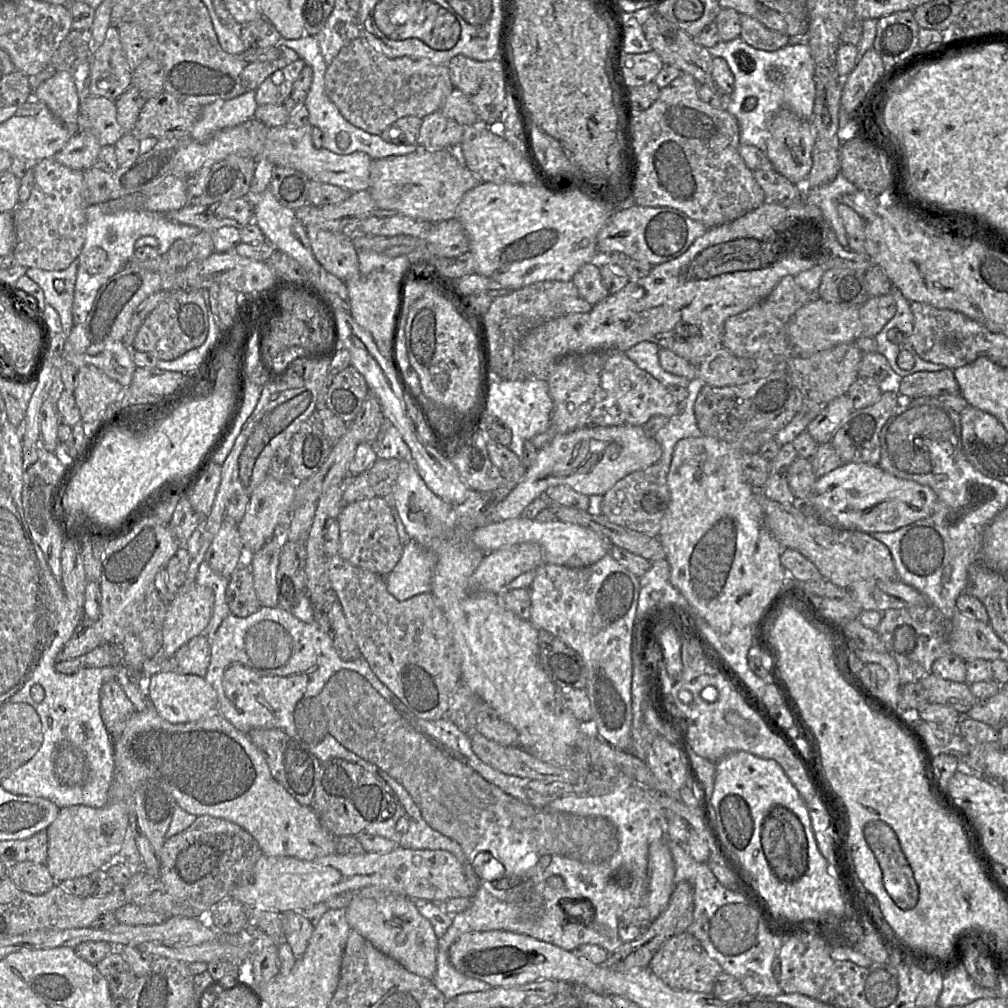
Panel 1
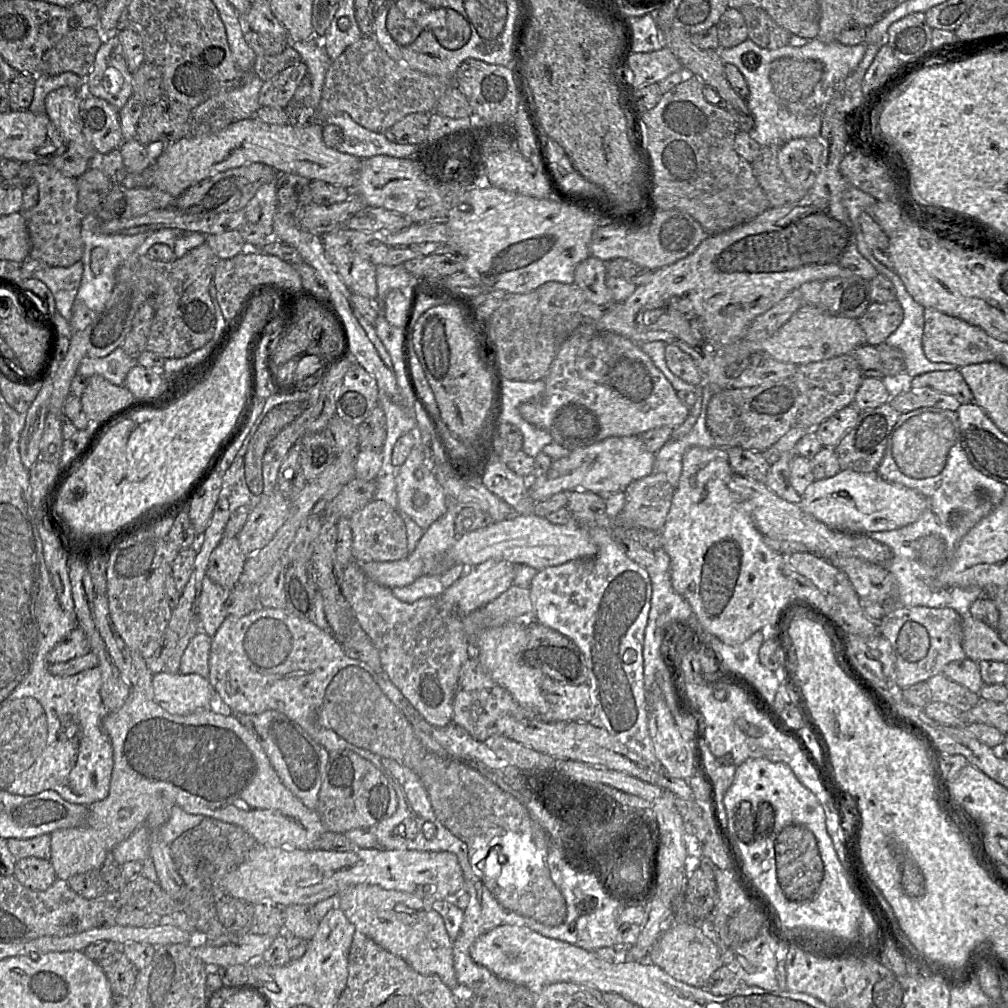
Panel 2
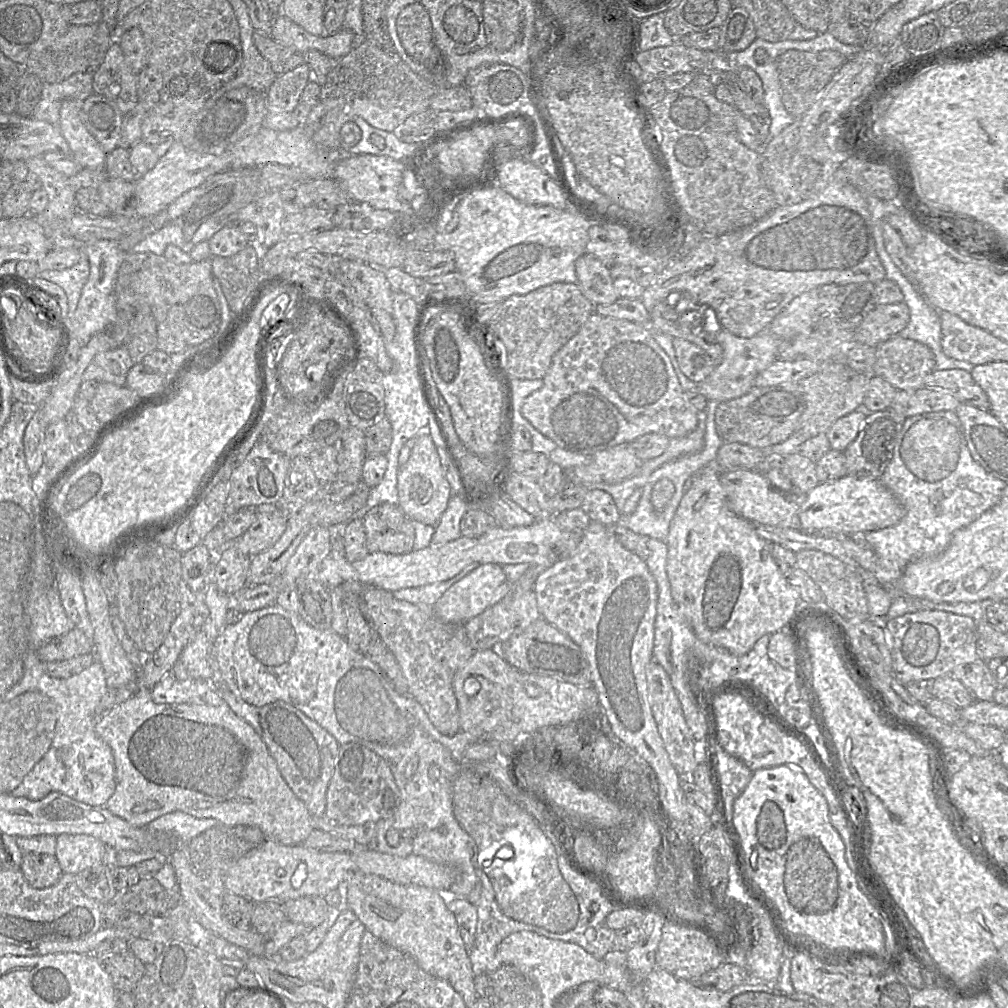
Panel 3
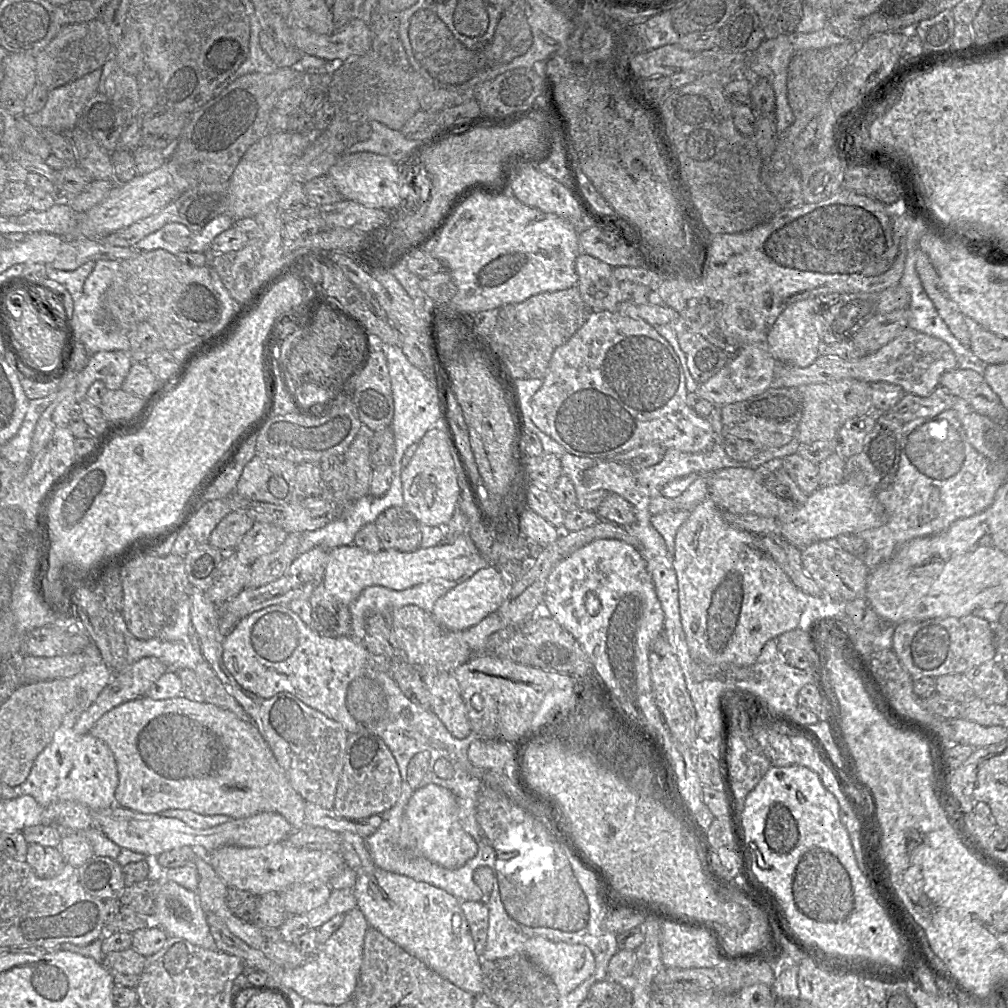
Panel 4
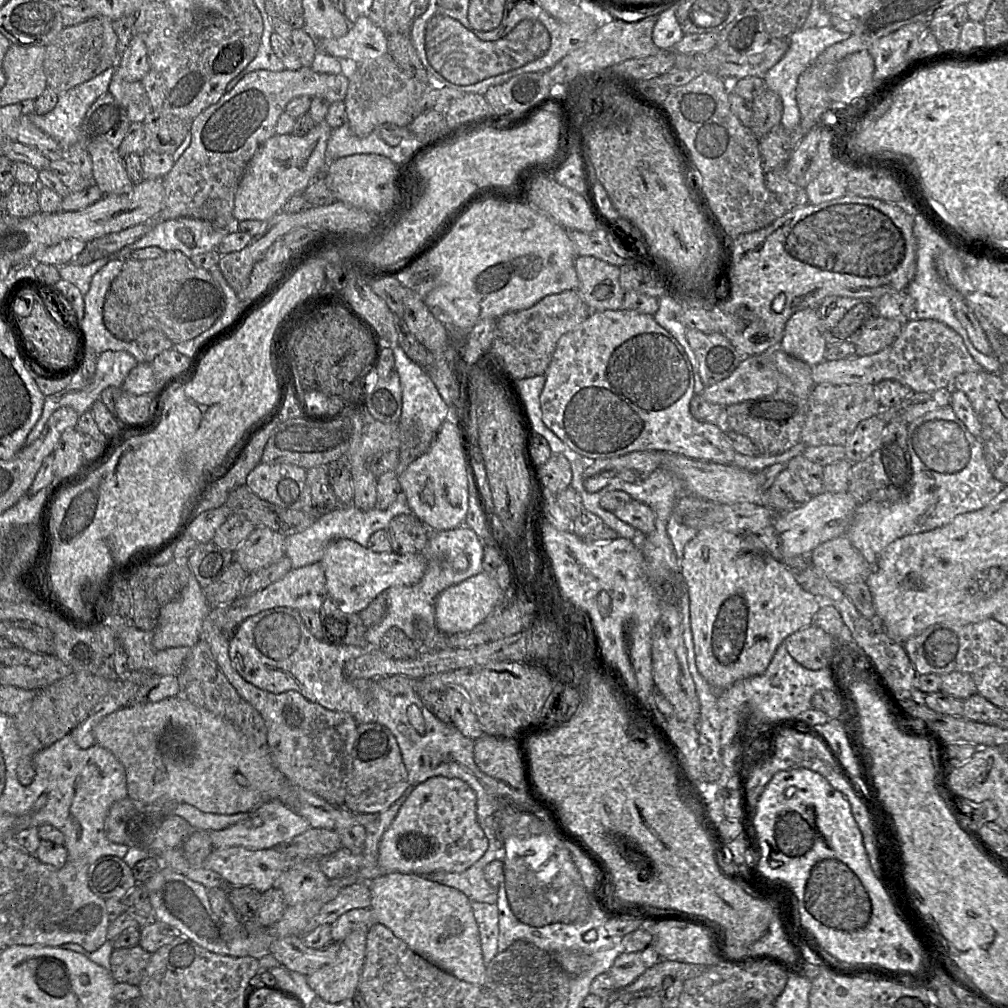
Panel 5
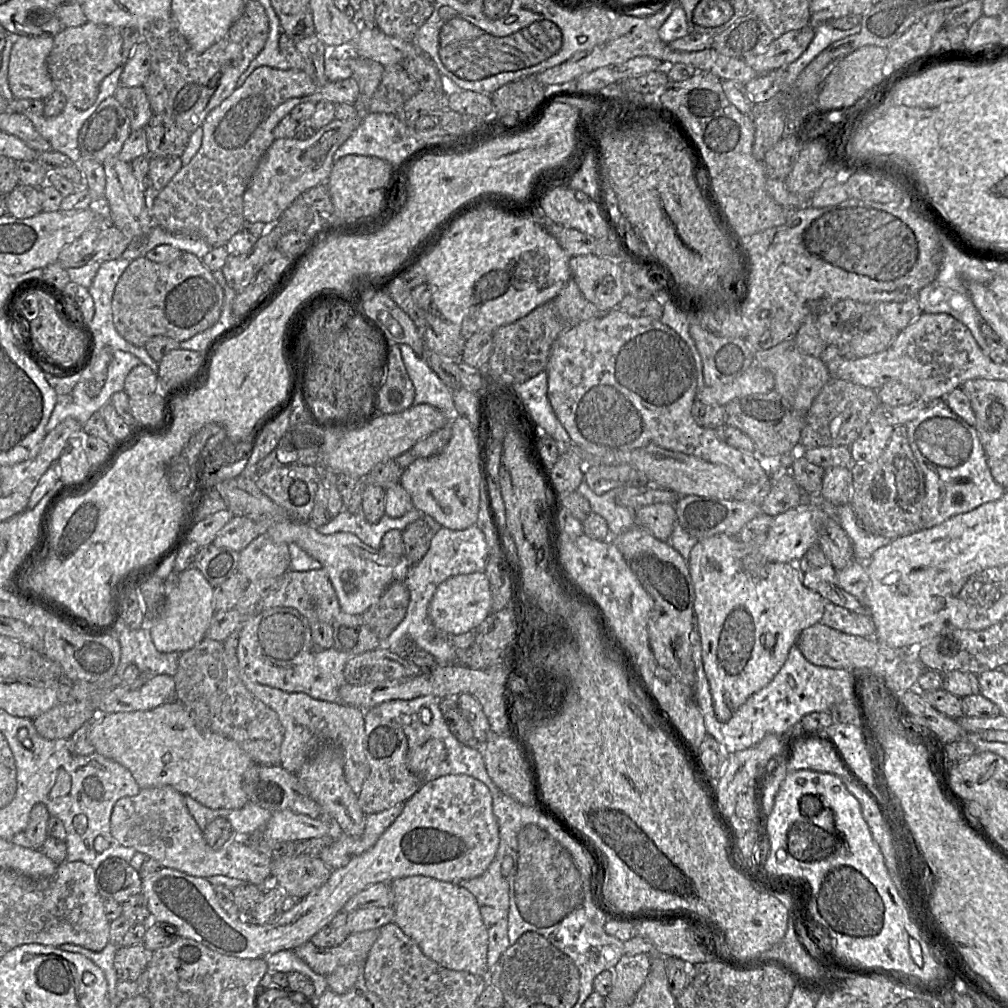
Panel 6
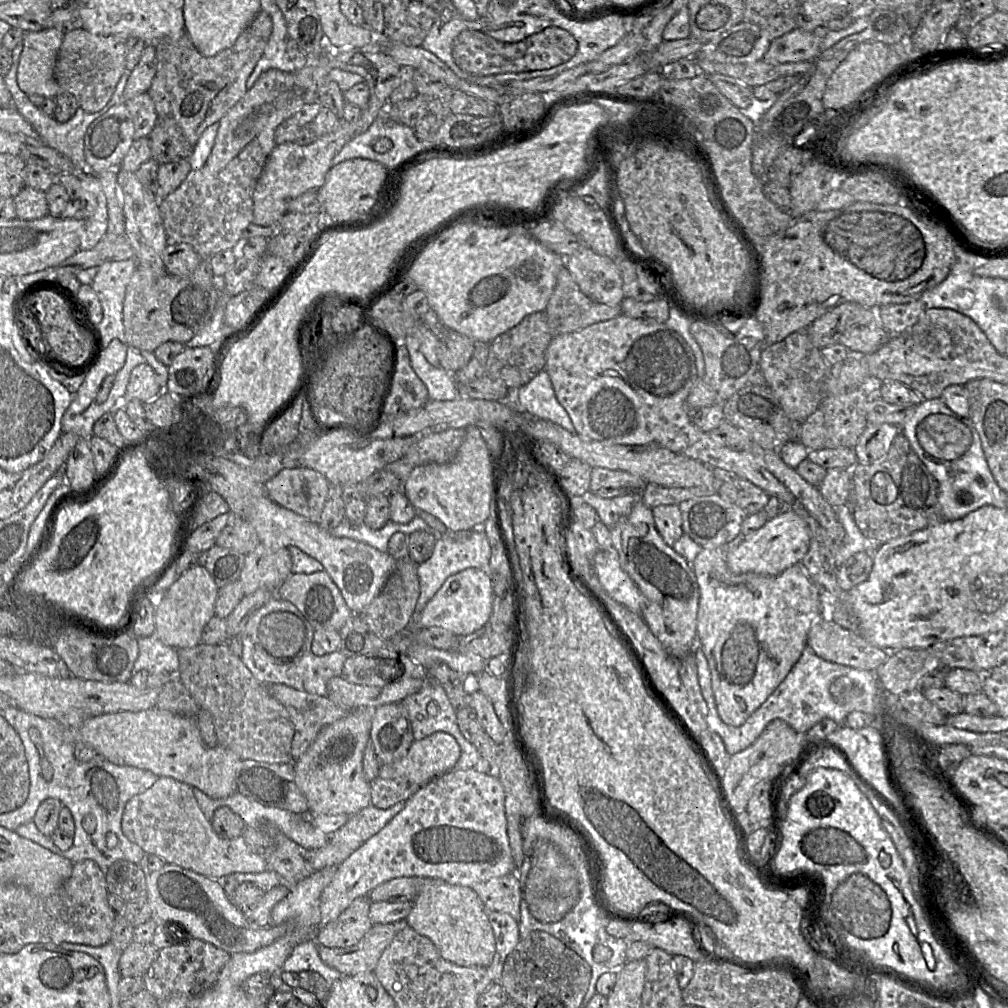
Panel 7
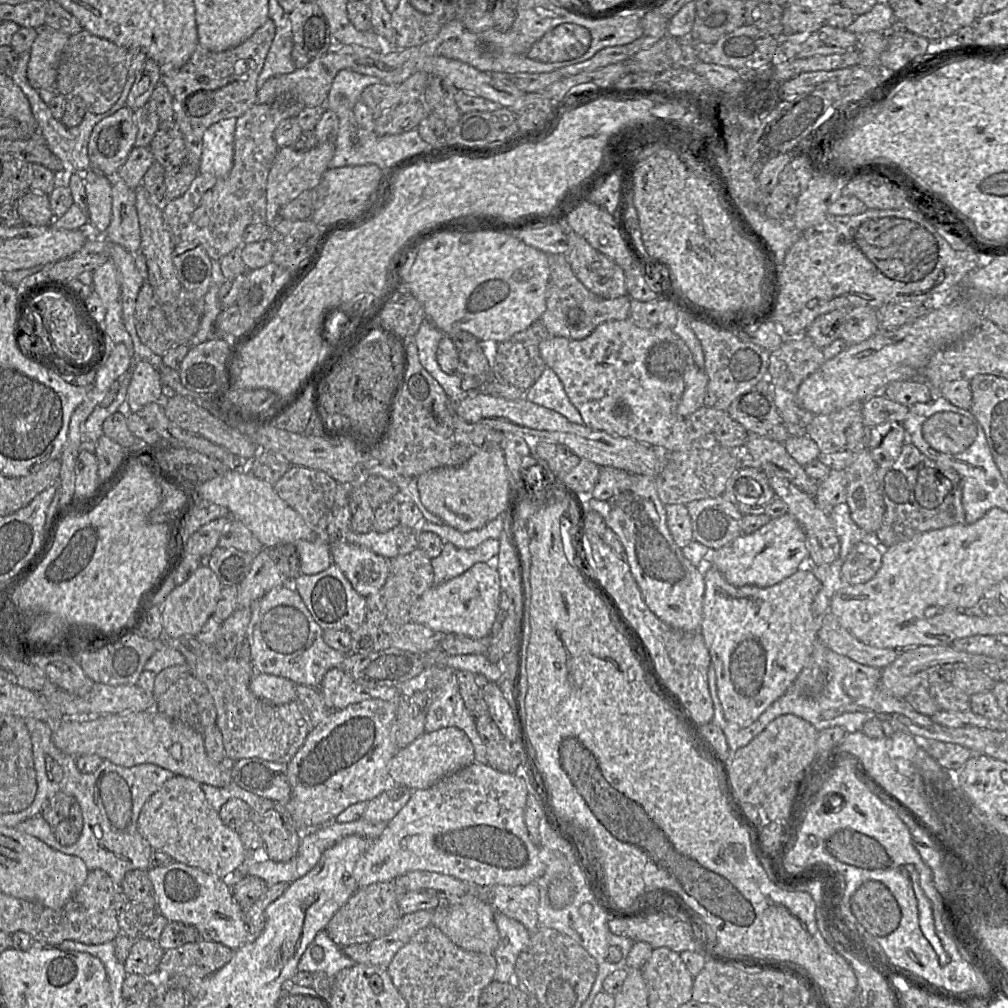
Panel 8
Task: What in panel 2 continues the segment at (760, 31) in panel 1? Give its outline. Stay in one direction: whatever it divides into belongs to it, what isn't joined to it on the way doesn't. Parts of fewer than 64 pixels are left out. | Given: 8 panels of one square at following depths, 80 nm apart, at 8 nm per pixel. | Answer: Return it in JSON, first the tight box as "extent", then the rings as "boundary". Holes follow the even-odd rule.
{"extent":[739,5,790,50],"boundary":[[[750,5],[739,10],[747,26],[748,39],[759,47],[774,50],[788,45],[790,32],[778,25],[766,11]]]}

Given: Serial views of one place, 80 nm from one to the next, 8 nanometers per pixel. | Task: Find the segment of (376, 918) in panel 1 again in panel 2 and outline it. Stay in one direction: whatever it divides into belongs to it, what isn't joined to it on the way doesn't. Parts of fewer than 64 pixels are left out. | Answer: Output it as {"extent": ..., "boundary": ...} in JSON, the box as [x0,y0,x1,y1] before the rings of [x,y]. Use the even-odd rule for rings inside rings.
{"extent":[337,884,458,990],"boundary":[[[357,884],[339,895],[337,907],[356,930],[405,960],[415,971],[422,975],[438,976],[449,988],[458,990],[453,960],[454,940],[447,933],[442,916],[430,902],[407,892]]]}

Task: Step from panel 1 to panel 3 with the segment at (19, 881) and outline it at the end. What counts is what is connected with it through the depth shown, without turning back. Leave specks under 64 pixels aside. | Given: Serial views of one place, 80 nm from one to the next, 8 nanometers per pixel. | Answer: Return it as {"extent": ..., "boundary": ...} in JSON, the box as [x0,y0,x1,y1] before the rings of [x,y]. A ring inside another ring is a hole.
{"extent":[19,854,62,889],"boundary":[[[23,854],[19,870],[29,885],[35,889],[53,886],[62,874],[55,855],[48,854]]]}

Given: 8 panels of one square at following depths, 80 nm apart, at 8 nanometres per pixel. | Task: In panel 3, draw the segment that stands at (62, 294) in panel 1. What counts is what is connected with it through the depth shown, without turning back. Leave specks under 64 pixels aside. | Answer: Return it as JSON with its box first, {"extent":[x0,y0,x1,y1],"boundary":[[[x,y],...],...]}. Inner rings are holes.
{"extent":[37,256,89,314],"boundary":[[[83,256],[77,264],[68,269],[40,271],[37,277],[53,282],[64,290],[68,300],[68,314],[73,314],[89,273],[89,261]]]}

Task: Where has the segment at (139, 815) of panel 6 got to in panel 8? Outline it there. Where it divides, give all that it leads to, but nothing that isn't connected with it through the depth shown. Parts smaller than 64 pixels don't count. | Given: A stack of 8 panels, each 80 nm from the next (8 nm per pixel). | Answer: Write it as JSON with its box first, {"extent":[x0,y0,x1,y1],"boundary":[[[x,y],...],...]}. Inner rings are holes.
{"extent":[138,776,248,878],"boundary":[[[175,776],[169,779],[148,799],[141,810],[138,829],[153,850],[162,851],[175,861],[199,868],[219,878],[230,878],[234,875],[248,854],[239,832],[222,822],[219,812],[207,801],[201,784],[188,777]]]}

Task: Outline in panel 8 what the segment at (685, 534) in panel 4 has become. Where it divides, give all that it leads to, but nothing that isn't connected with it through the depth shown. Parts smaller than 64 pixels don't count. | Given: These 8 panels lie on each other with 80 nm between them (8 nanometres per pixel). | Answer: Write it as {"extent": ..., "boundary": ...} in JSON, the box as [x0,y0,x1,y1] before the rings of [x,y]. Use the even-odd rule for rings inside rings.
{"extent":[699,565,821,727],"boundary":[[[704,565],[702,572],[705,593],[699,632],[715,669],[725,718],[747,727],[787,692],[811,655],[819,622],[812,605],[821,582],[805,565],[770,587],[733,586],[712,565]]]}

